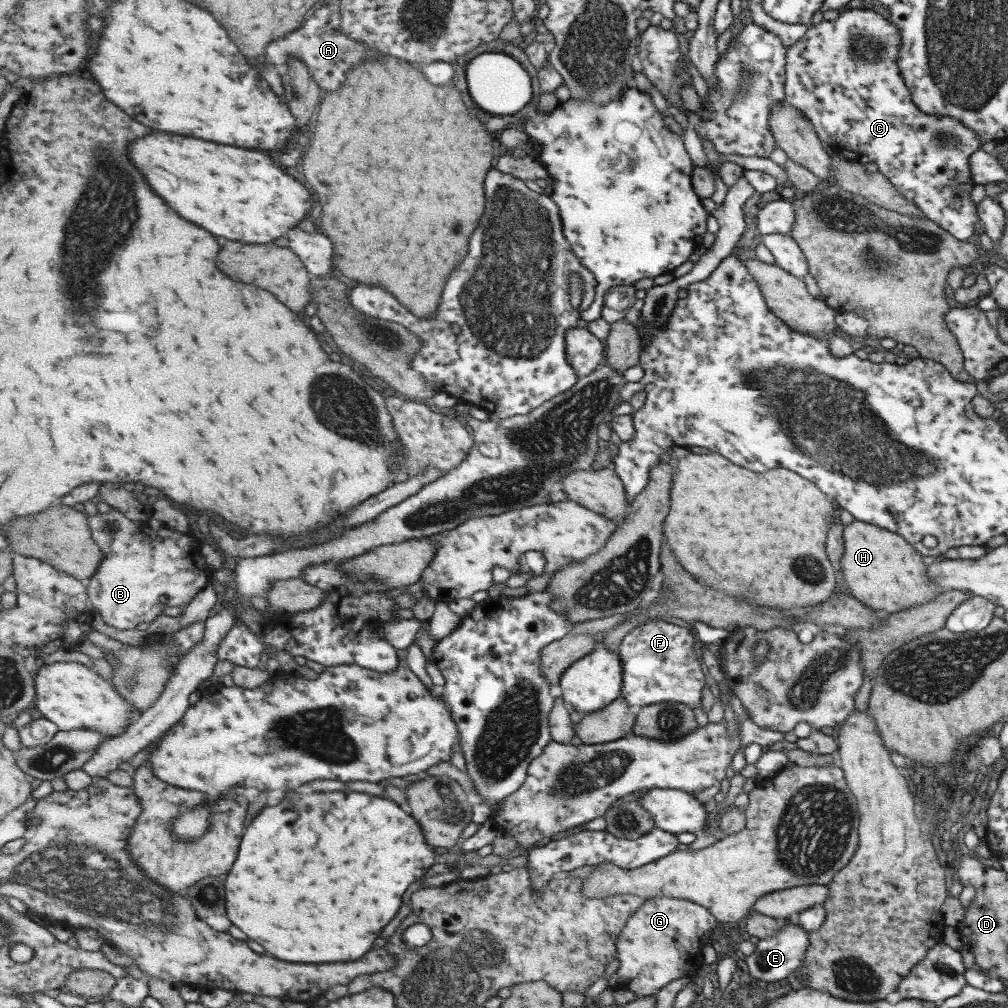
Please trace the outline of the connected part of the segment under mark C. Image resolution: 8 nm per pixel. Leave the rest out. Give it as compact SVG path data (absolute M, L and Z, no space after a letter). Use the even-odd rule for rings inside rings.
M847 9L847 11L839 11L837 19L833 21L822 20L815 26L807 25L803 37L797 43L791 45L786 50L785 66L784 66L784 102L796 108L810 122L813 130L816 132L818 139L826 145L829 150L843 156L846 160L858 162L859 164L867 164L873 162L877 166L877 172L881 173L898 193L902 194L915 207L921 209L925 218L932 220L938 224L943 230L946 230L951 236L957 240L970 240L974 238L973 224L979 222L976 215L976 206L969 199L969 192L972 190L973 179L968 169L968 156L981 147L978 136L970 129L964 126L962 122L955 120L945 114L925 114L921 112L913 103L910 97L909 89L905 86L899 69L896 65L897 54L899 54L899 46L901 46L901 37L898 35L896 26L890 23L890 20L883 18L880 14L870 9ZM948 132L954 136L956 143L954 145L944 145L940 134Z

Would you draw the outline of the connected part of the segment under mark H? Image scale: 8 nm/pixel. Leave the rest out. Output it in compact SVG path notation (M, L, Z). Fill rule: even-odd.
M854 519L850 524L843 525L842 547L838 567L840 568L840 574L842 574L844 586L853 598L874 611L885 611L887 614L904 611L907 606L911 608L929 602L943 592L943 588L930 582L926 575L927 560L925 557L898 534Z

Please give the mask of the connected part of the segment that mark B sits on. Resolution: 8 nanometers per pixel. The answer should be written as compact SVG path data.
M111 508L107 513L91 515L88 519L89 527L91 527L91 531L93 531L94 541L101 547L104 557L96 574L86 581L86 587L88 588L88 595L92 607L98 610L105 624L119 630L129 630L130 628L139 626L141 622L153 622L159 615L163 615L163 610L165 610L167 606L177 606L182 609L186 607L187 604L189 604L189 602L191 602L191 600L193 600L193 598L195 598L195 596L197 596L197 594L199 594L199 592L201 592L201 590L210 582L211 574L209 573L209 564L202 554L202 544L199 543L197 536L181 533L181 530L169 530L165 526L160 530L153 530L146 522L131 520L123 511L115 508Z

